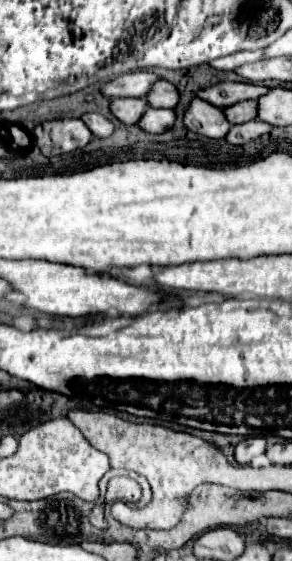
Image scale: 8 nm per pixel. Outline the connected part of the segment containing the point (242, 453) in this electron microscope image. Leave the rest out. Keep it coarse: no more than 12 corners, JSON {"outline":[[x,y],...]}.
{"outline":[[246,437],[236,445],[236,461],[248,465],[266,453],[264,437]]}

